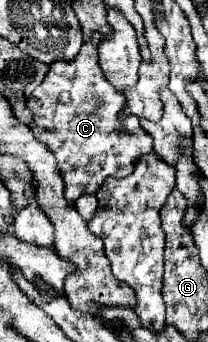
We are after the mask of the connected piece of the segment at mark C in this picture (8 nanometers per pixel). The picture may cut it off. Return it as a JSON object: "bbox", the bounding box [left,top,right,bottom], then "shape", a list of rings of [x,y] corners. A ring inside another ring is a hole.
{"bbox":[28,37,152,201],"shape":[[[94,37],[80,47],[72,63],[52,63],[42,85],[28,101],[28,109],[34,113],[30,127],[36,139],[46,143],[56,155],[68,201],[76,201],[86,193],[96,193],[106,177],[130,175],[136,159],[152,151],[152,137],[140,127],[140,121],[136,117],[118,117],[126,107],[126,97],[104,79],[96,51],[98,39]]]}

